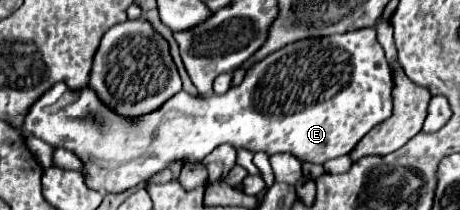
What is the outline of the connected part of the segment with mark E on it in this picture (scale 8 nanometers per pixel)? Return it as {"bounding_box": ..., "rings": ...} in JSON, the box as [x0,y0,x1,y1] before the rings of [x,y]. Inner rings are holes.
{"bounding_box":[19,27,391,193],"rings":[[[367,27],[343,35],[309,37],[285,45],[283,49],[277,49],[275,53],[253,63],[247,69],[241,85],[231,87],[227,93],[201,99],[181,91],[171,97],[161,107],[161,111],[149,113],[139,119],[123,119],[115,115],[99,101],[95,91],[89,87],[69,91],[67,85],[55,83],[47,93],[43,93],[43,97],[39,97],[31,105],[31,111],[27,111],[19,131],[23,137],[33,135],[53,147],[73,151],[85,163],[91,189],[119,193],[143,183],[153,173],[167,169],[167,163],[173,159],[187,157],[189,163],[199,163],[221,143],[229,143],[235,149],[247,149],[253,153],[291,153],[309,163],[325,163],[339,155],[349,155],[375,125],[391,117],[391,91],[391,69],[385,61],[381,45],[375,39],[375,29]]]}

